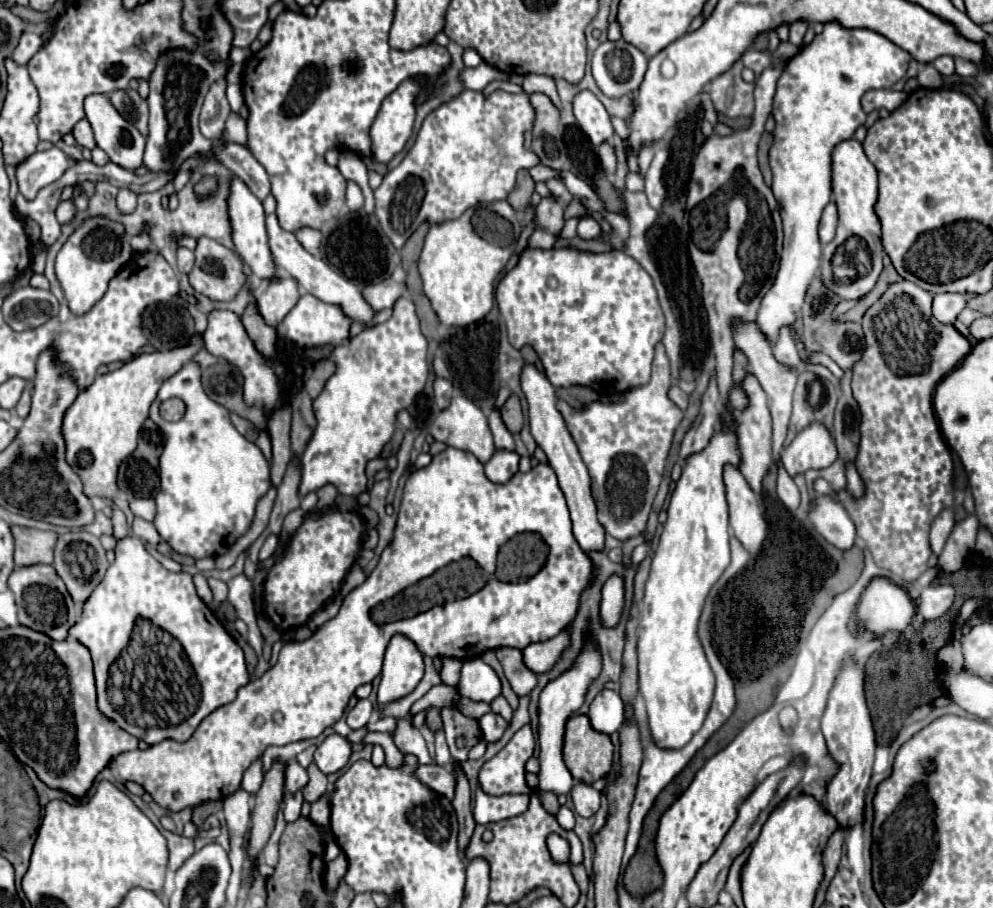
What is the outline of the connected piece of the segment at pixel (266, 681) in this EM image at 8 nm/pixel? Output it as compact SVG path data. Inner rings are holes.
M448 447L442 453L434 455L428 467L414 469L410 473L404 485L392 543L382 551L380 561L376 569L370 573L370 577L360 587L356 587L350 595L346 595L334 619L324 623L310 639L286 643L280 651L278 665L270 667L260 679L244 685L232 703L226 703L224 707L218 707L216 711L212 711L212 715L208 715L198 725L196 733L188 741L178 743L178 741L166 739L158 745L148 747L146 751L136 749L136 751L120 753L111 764L113 775L122 783L134 781L142 785L160 807L172 813L182 811L186 807L198 807L200 803L206 803L206 801L226 799L228 795L238 791L244 771L264 753L268 745L286 745L286 743L294 743L300 739L314 739L326 727L332 727L344 715L348 699L352 697L356 687L364 683L372 683L380 675L384 651L392 635L404 635L412 639L422 655L454 657L460 661L476 659L482 653L490 649L498 649L498 647L524 649L528 643L546 641L558 635L562 629L566 629L576 619L578 609L580 609L580 597L584 589L592 585L594 575L596 575L596 567L592 559L588 557L588 553L580 549L580 545L576 543L572 535L572 521L568 515L568 505L564 503L564 493L560 491L560 485L550 465L538 463L528 473L516 473L508 483L492 483L484 475L484 467L478 465L478 459L472 453ZM496 553L498 553L498 561L500 563L504 561L506 565L504 569L508 569L510 584L496 579ZM462 555L472 555L472 559L478 561L478 565L486 571L486 577L488 577L488 585L484 585L480 591L470 597L468 597L470 585L466 585L466 579L456 573L458 569L456 563L450 563L450 561L460 559ZM412 583L416 585L412 587L410 597L418 601L424 599L430 605L440 605L440 607L432 607L430 611L420 613L412 619L404 619L404 621L396 621L388 625L376 625L370 619L370 609L376 603L382 603L394 597L396 593L400 593L404 587ZM276 713L284 717L280 723L274 721Z

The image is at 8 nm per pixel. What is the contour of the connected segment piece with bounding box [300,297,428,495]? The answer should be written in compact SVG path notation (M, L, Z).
M400 297L386 323L364 329L330 353L336 371L312 401L318 425L302 455L300 495L326 483L332 483L342 495L358 495L366 489L366 463L378 457L394 433L398 413L408 409L424 389L428 377L426 351L428 343L420 333L414 303Z

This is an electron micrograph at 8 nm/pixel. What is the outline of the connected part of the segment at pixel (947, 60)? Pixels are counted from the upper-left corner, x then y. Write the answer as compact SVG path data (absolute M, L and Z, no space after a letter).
M938 57L936 61L934 61L934 67L942 73L942 75L950 75L950 73L954 73L954 57Z

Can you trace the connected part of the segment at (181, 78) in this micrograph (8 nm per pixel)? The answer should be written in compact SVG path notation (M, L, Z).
M184 47L166 49L158 55L156 67L150 75L150 95L146 99L150 107L150 135L144 151L144 165L150 171L174 171L190 155L216 147L214 141L202 137L198 129L198 115L204 95L208 93L214 81L222 79L224 71L226 65L210 63L204 53L188 51Z

